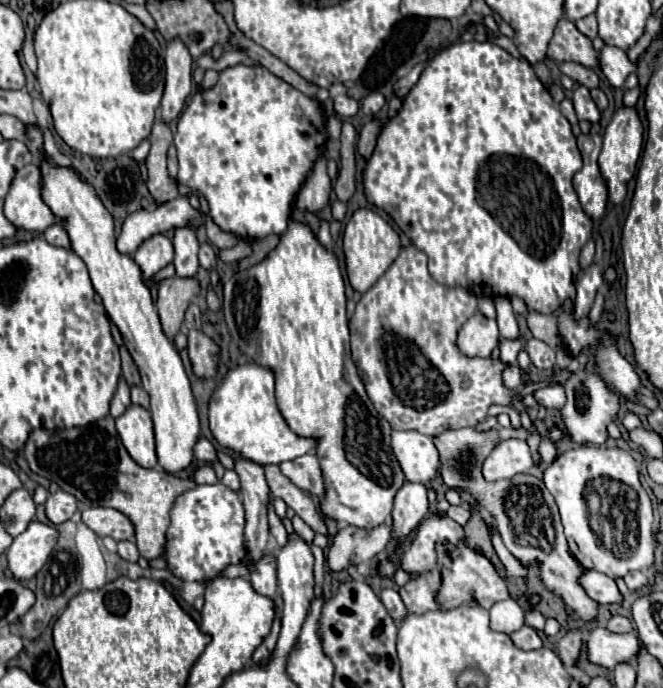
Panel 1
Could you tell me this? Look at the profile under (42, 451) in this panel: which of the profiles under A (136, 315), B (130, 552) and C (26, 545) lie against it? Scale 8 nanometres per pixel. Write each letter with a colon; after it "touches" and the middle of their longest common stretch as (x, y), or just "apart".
A: touches (166, 471)
B: touches (137, 547)
C: apart

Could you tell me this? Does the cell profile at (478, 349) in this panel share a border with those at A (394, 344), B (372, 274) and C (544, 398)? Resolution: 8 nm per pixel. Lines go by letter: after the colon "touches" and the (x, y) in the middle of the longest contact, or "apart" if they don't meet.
A: touches (460, 350)
B: apart
C: apart

